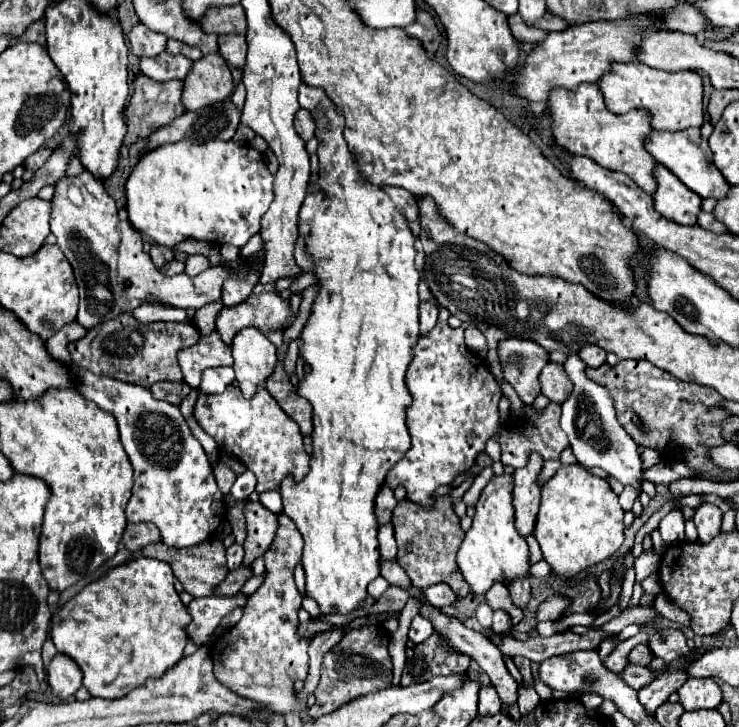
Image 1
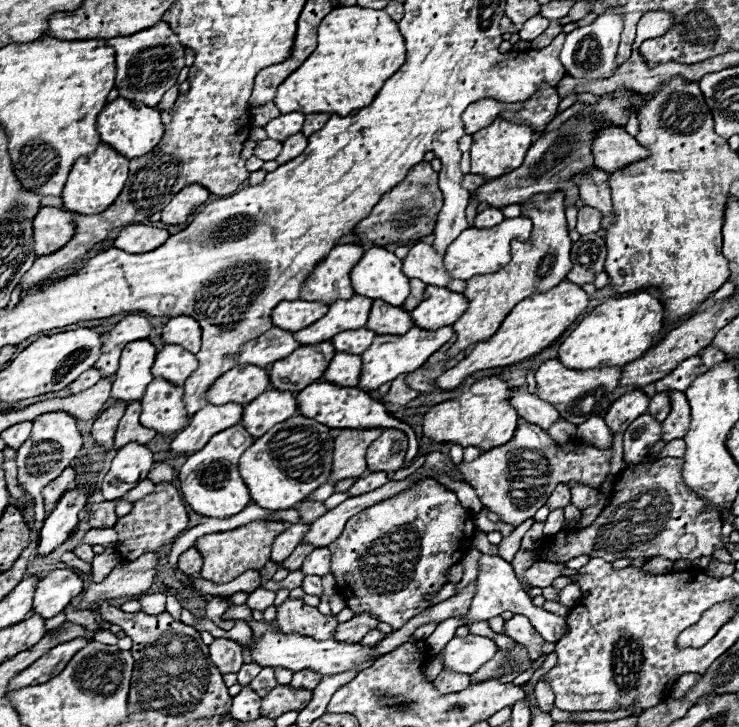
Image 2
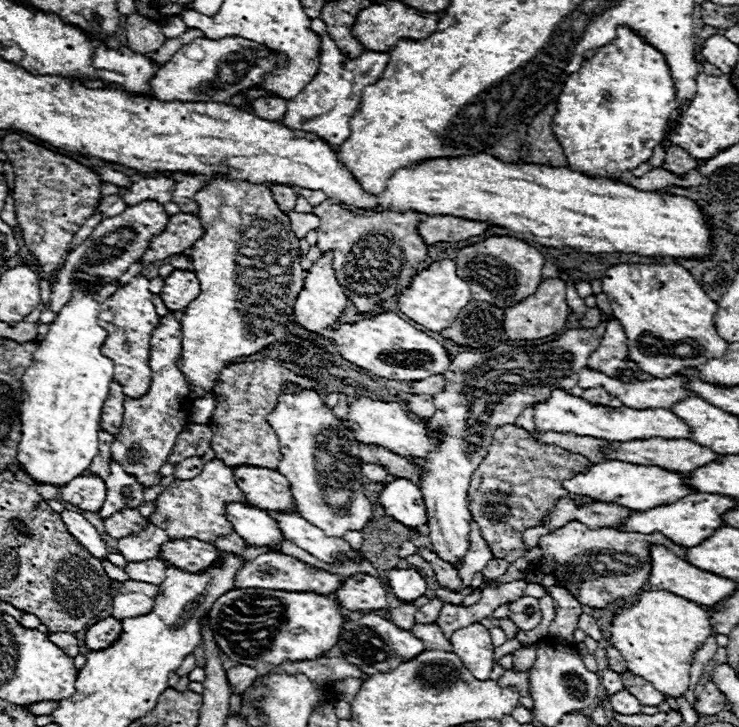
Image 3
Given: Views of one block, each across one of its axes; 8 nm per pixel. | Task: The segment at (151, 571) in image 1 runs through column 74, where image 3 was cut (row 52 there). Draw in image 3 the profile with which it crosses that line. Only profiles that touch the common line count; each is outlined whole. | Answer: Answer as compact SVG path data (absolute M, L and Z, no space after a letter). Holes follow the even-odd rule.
M626 26L616 28L616 40L596 48L592 60L584 60L576 74L566 78L564 90L558 98L558 110L552 118L552 132L560 142L568 166L588 176L606 176L620 180L624 170L634 170L638 164L650 160L652 148L664 138L666 122L676 108L676 90L670 68L660 50L642 40Z

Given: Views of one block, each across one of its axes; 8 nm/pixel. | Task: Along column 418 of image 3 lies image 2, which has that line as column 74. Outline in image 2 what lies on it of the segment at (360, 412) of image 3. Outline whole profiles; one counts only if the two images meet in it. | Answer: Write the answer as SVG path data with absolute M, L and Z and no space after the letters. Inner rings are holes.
M48 412L48 414L40 414L40 418L34 420L32 434L24 442L24 446L20 446L16 464L18 464L18 482L36 498L34 506L38 514L42 510L42 494L40 494L42 488L48 482L52 482L64 468L72 466L80 450L82 450L82 434L78 432L76 418L72 418L70 414Z

